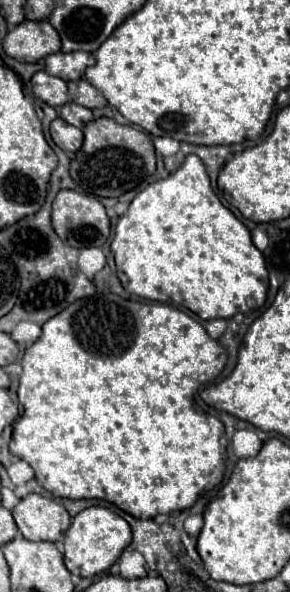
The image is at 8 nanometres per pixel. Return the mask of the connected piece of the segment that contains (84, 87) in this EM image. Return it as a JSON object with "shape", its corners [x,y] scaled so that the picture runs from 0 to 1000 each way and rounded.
{"shape":[[[297,133],[276,137],[248,137],[234,140],[241,147],[241,164],[255,174],[303,181],[303,184],[331,184],[331,181],[366,181],[372,171],[338,157],[338,150],[324,150]]]}

